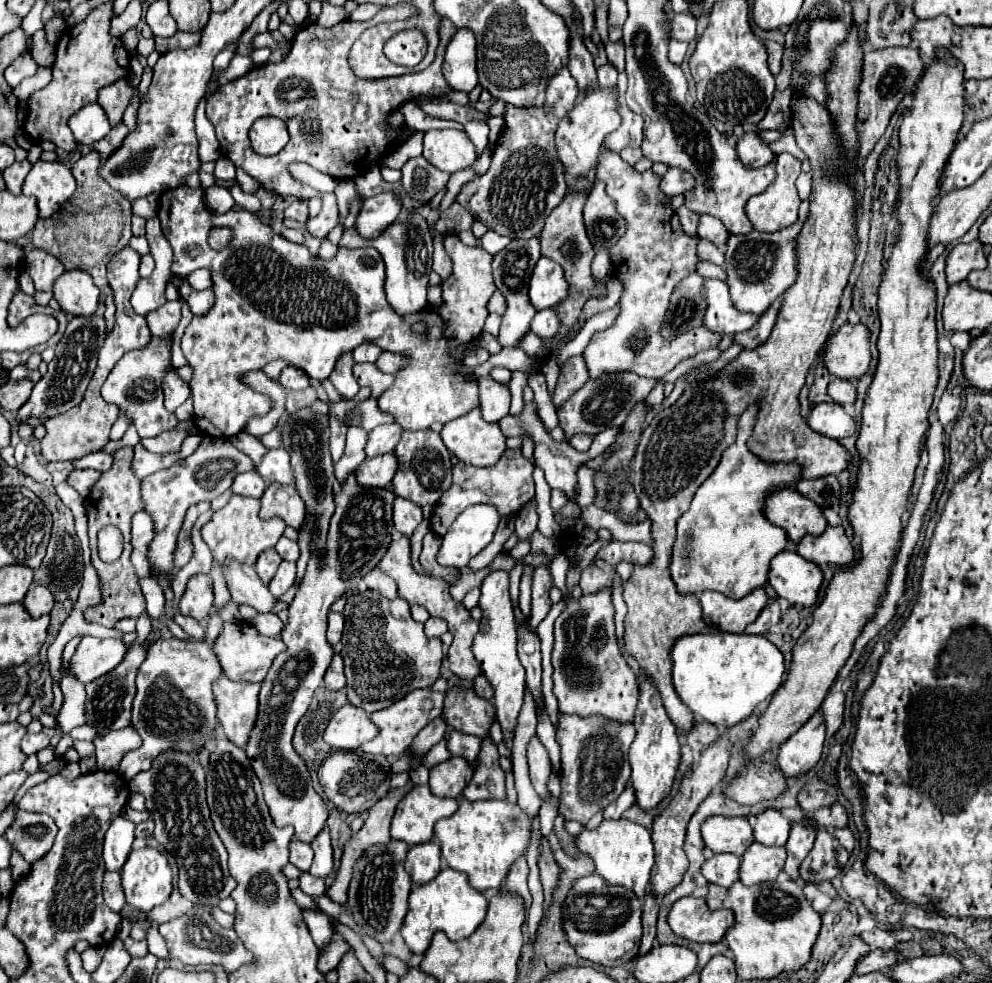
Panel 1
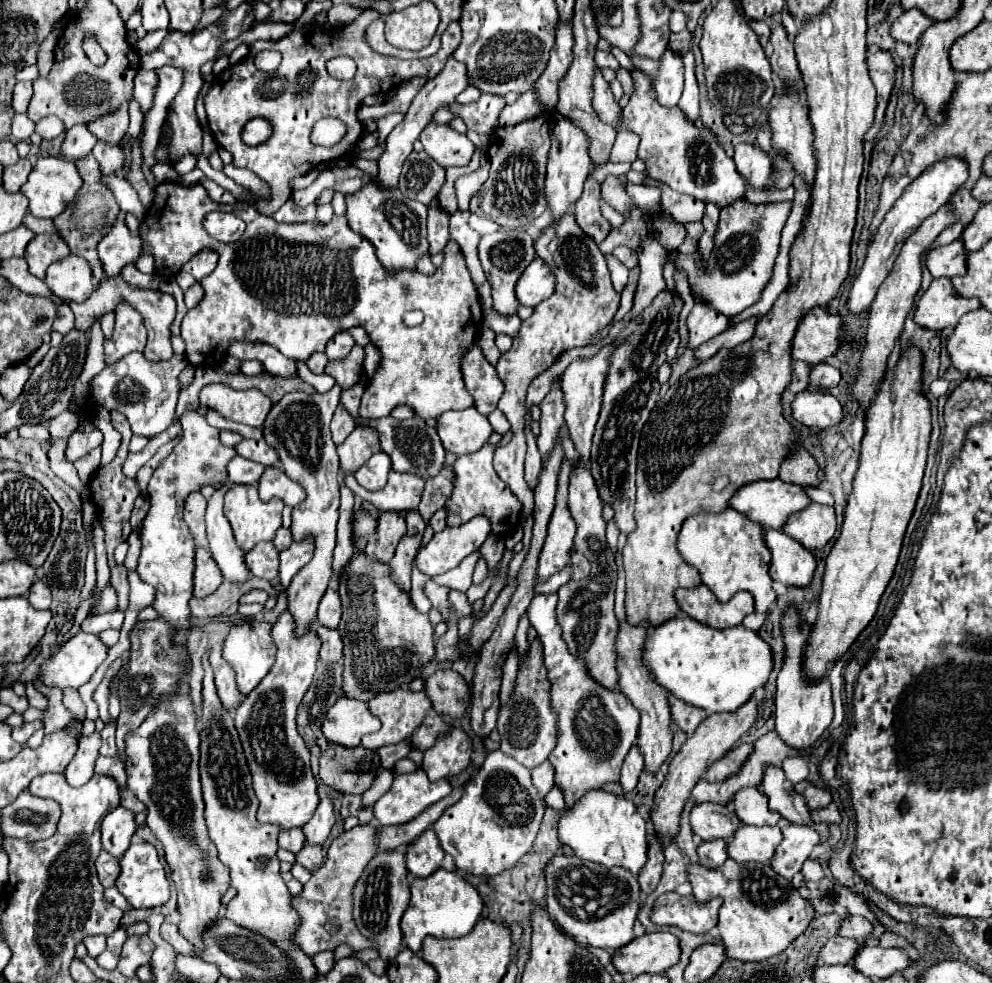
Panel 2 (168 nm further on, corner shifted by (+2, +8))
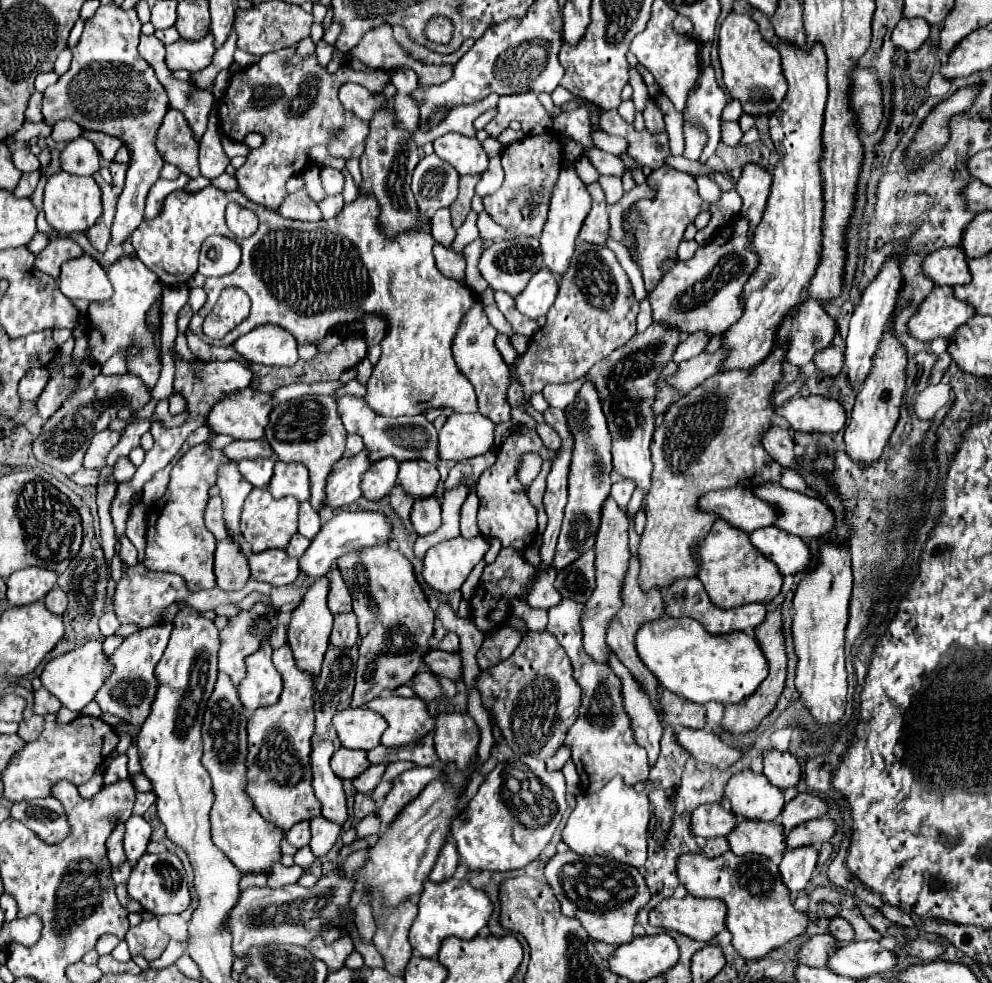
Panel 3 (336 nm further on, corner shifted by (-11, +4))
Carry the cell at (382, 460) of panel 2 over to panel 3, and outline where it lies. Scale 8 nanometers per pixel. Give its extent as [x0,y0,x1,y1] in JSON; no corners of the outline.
[361,457,399,501]

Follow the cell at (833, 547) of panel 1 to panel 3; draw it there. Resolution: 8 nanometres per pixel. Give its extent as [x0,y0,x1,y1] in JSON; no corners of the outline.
[753,483,835,537]

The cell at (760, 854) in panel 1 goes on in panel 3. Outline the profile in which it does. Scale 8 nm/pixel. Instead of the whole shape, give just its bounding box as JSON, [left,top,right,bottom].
[727,819,785,857]

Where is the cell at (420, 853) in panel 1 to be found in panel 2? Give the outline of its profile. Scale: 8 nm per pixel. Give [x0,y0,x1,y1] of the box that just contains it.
[406,829,444,877]

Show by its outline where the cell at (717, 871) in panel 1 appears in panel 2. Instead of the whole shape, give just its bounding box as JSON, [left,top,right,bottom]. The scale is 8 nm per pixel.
[698,839,728,869]

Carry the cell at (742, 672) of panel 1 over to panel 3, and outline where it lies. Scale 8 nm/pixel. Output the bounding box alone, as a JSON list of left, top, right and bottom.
[635,617,769,705]

